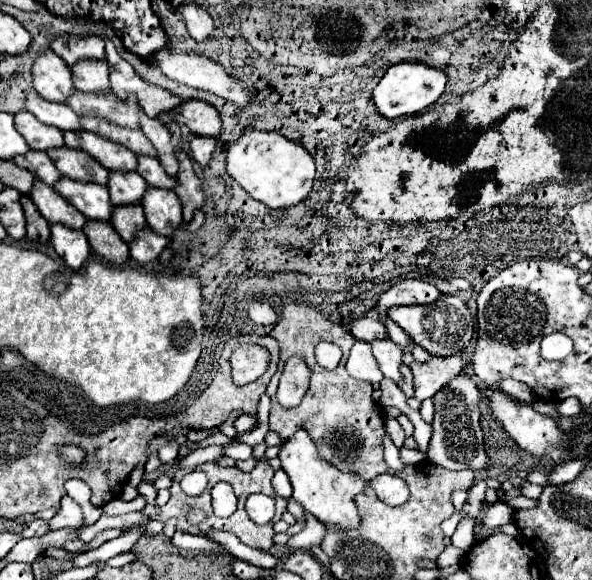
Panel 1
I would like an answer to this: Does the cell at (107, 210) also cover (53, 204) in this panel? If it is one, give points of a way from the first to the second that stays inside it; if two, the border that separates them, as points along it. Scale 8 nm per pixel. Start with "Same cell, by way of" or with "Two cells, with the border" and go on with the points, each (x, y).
Two cells, with the border (54, 187), (55, 191), (67, 203), (70, 203), (79, 213), (84, 215), (86, 221)

